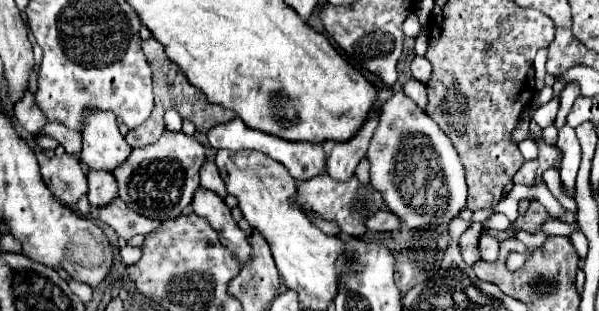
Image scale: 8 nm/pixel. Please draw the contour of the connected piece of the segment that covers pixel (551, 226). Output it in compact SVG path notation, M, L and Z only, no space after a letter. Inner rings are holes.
M549 216L549 218L545 220L545 224L541 224L539 232L545 232L545 234L563 234L563 236L571 236L573 226L567 226L565 222L555 220L553 216Z

